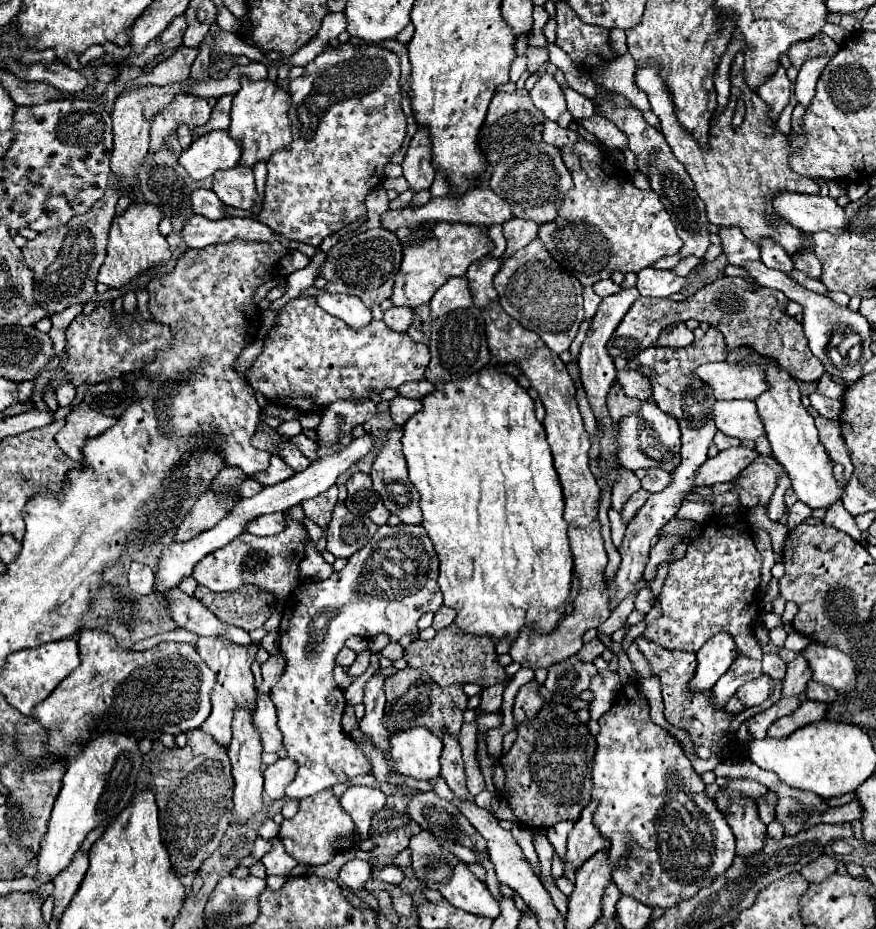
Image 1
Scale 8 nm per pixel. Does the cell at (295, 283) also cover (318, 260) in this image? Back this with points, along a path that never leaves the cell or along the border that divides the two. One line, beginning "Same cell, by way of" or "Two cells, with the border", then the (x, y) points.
Same cell, by way of (308, 273)

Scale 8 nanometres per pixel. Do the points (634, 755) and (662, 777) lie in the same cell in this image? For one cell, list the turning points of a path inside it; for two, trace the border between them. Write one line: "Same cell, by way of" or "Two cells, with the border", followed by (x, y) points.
Same cell, by way of (647, 757)

